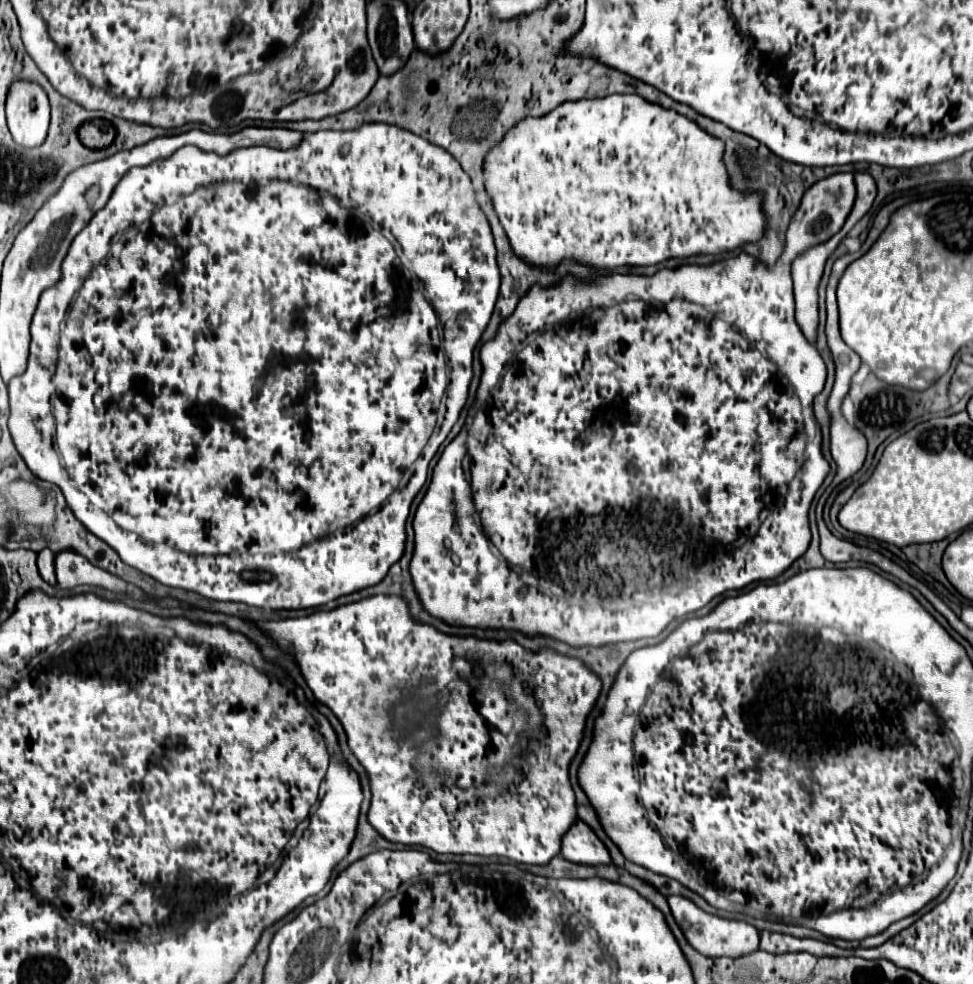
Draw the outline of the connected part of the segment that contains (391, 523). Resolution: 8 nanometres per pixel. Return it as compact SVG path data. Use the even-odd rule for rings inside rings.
M363 124L363 126L361 126L361 128L357 128L357 130L347 130L347 132L337 132L337 130L321 130L321 132L315 132L315 134L307 134L307 136L305 136L305 138L303 138L303 142L301 142L301 146L299 146L299 148L293 148L293 150L275 150L275 148L267 148L267 146L249 146L249 148L239 148L239 150L231 150L231 152L229 152L229 154L225 154L225 156L219 156L219 154L213 154L213 152L203 152L203 150L199 150L199 148L195 148L195 146L183 146L183 148L179 148L179 150L177 150L177 152L175 152L175 154L171 154L171 156L169 156L169 158L163 158L163 160L157 160L157 162L153 162L153 164L151 164L151 166L147 166L147 168L131 168L131 170L129 170L129 174L127 174L127 176L123 176L123 178L121 178L121 182L119 182L119 184L117 184L117 186L115 186L115 190L113 190L113 194L111 194L111 198L109 198L109 202L107 202L107 204L105 204L105 206L103 206L103 208L101 208L101 210L99 210L99 212L97 212L97 214L95 214L95 216L93 216L93 218L91 218L91 220L89 220L89 224L87 224L87 226L85 226L85 228L83 228L83 230L81 230L81 232L79 232L79 234L77 234L77 236L75 236L75 240L73 240L73 244L71 244L71 248L69 248L69 252L67 252L67 256L65 256L65 260L63 260L63 264L61 264L61 272L63 272L63 276L61 276L61 282L59 282L59 284L55 284L55 286L51 286L51 288L47 288L47 290L45 290L45 292L43 292L43 294L41 294L41 300L39 300L39 306L37 306L37 312L35 312L35 316L33 316L33 324L31 324L31 336L33 336L33 338L31 338L31 354L29 354L29 366L27 366L27 370L25 370L25 374L21 374L21 376L17 376L17 378L13 378L13 380L11 380L11 382L9 382L9 404L11 404L11 416L9 416L9 430L11 430L11 436L13 436L13 442L15 442L15 446L17 446L17 450L19 450L19 454L21 454L21 456L23 456L23 460L25 460L25 464L27 464L27 466L29 466L29 470L31 470L31 472L33 472L33 474L35 474L35 476L37 476L37 478L41 478L41 480L45 480L45 482L53 482L53 484L57 484L57 486L59 486L59 488L61 488L61 491L62 491L62 492L63 492L63 494L64 494L64 496L65 496L65 499L66 499L66 501L67 501L67 502L69 502L69 506L71 506L71 508L73 508L73 512L75 512L75 516L77 516L77 518L79 518L79 522L81 522L81 524L83 524L83 526L85 526L85 528L87 528L87 530L89 530L89 532L93 532L93 534L95 534L95 536L99 536L99 538L101 538L101 540L105 540L105 542L107 542L107 544L109 544L109 546L111 546L111 548L113 548L113 550L115 550L115 552L117 552L117 554L119 554L119 558L121 558L121 560L123 560L123 562L125 562L125 564L129 564L129 566L133 566L133 568L137 568L137 570L141 570L141 572L143 572L143 574L147 574L147 576L151 576L151 578L155 578L155 580L159 580L159 582L161 582L161 584L165 584L165 586L173 586L173 588L183 588L183 590L191 590L191 592L197 592L197 594L201 594L201 596L205 596L205 598L211 598L211 600L229 600L229 602L243 602L243 604L249 604L249 606L255 606L255 608L269 608L269 610L299 610L299 608L317 608L317 606L323 606L323 604L327 604L327 602L331 602L331 600L335 600L335 598L339 598L339 596L347 596L347 594L353 594L353 592L357 592L357 590L361 590L361 588L369 588L369 586L375 586L375 584L379 584L379 582L381 582L381 580L383 580L383 578L385 578L385 574L387 574L387 570L389 570L389 568L391 568L391 564L395 564L395 562L397 562L397 560L399 560L399 558L401 558L401 554L403 554L403 548L405 548L405 522L407 522L407 516L409 516L409 506L411 506L411 502L413 502L413 498L415 498L415 494L417 494L417 492L419 492L419 490L421 490L421 488L423 488L423 484L425 484L425 480L427 480L427 466L429 466L429 462L431 462L431 458L433 458L433 456L435 456L435 454L437 454L437 448L439 448L439 444L443 444L443 440L445 440L445 438L447 438L447 434L449 434L449 432L451 432L451 428L453 428L453 424L455 424L455 422L457 422L457 418L459 418L459 412L461 412L461 408L463 408L463 406L465 406L465 400L467 400L467 390L469 390L469 382L471 382L471 354L473 354L473 350L475 350L475 344L477 344L477 342L479 342L479 338L481 338L481 334L483 334L483 330L485 330L485 326L487 326L487 322L489 322L489 318L491 318L491 314L493 314L493 306L495 306L495 300L497 300L497 294L499 294L499 268L497 268L497 260L495 260L495 254L497 254L497 252L495 252L495 244L493 244L493 234L491 234L491 228L489 228L489 222L487 222L487 218L485 218L485 214L483 214L483 212L481 212L481 208L479 208L479 204L477 204L477 200L475 200L475 192L473 192L473 186L471 186L471 180L469 180L469 176L467 176L467 174L465 174L465 172L463 172L463 168L461 168L461 166L459 166L459 162L457 162L457 160L455 160L455 158L453 158L453 156L451 156L451 154L449 154L449 152L447 152L447 150L443 150L443 148L439 148L439 146L435 146L435 144L431 144L431 142L427 142L427 140L423 140L423 138L421 138L421 136L415 136L415 134L411 134L411 132L407 132L407 130L401 130L401 128L397 128L397 126L387 126L387 124ZM397 249L400 249L400 251L403 251L403 256L405 256L405 258L407 258L407 260L405 260L405 262L409 262L409 268L413 268L413 272L415 272L415 274L411 274L411 272L409 272L409 268L407 268L407 266L403 266L403 268L402 268L402 264L401 264L401 262L400 262L400 260L399 260L399 259L397 259L397 254L395 254L395 250L397 250ZM439 324L443 324L443 336L439 336L439 330L437 330L437 326L439 326ZM445 388L447 388L447 403L446 403L446 407L447 407L447 410L446 410L446 412L445 412L445 420L443 420L443 426L441 426L441 428L439 428L439 430L437 430L437 410L439 410L439 402L441 402L441 398L443 398L443 394L445 394ZM415 460L417 460L417 466L415 466L415 472L413 472L413 476L411 476L411 478L409 478L409 482L407 482L407 484L405 484L405 486L403 486L403 488L399 488L399 484L401 484L401 478L403 478L403 474L405 474L405 470L407 470L407 468L409 468L409 466L411 466L411 464L413 464L413 462L415 462ZM315 558L319 558L319 562L323 562L323 566L315 566Z

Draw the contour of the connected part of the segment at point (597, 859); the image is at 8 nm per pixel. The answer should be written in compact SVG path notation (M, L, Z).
M575 820L575 824L563 834L561 856L567 858L569 862L589 866L611 864L607 848L603 846L603 842L599 842L595 832L583 820Z

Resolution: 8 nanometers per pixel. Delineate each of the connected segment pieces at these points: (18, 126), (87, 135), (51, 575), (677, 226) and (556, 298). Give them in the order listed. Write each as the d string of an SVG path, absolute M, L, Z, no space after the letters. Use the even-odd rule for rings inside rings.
M17 80L7 92L7 124L21 146L41 146L49 128L49 100L37 82Z
M95 118L89 122L83 122L77 130L79 140L87 148L107 148L115 140L115 126L105 118Z
M45 548L45 550L39 552L39 556L37 556L37 566L39 566L41 578L43 578L45 582L57 584L57 580L55 580L55 554L53 554L49 548Z
M607 96L601 100L585 100L585 102L565 102L555 108L551 114L543 118L525 118L519 126L511 128L499 146L489 152L485 158L485 184L491 192L495 210L499 220L509 236L509 242L515 254L521 254L523 260L535 266L557 266L563 258L577 258L583 264L599 266L599 268L615 268L623 264L631 266L649 266L659 264L667 258L683 258L693 254L719 254L727 250L735 250L745 242L757 242L763 236L765 214L761 212L761 192L743 194L731 188L727 182L727 170L723 166L723 142L711 138L705 130L701 130L695 122L677 114L675 110L665 110L659 104L651 104L639 96ZM529 134L539 134L537 140L529 140Z
M833 174L829 178L815 182L803 194L801 204L795 210L785 234L783 254L773 266L763 264L761 260L741 252L727 260L713 262L711 266L683 264L675 270L661 268L653 276L609 274L609 276L599 276L589 282L583 282L567 274L557 286L549 286L549 288L541 288L539 284L531 286L531 292L527 292L525 298L519 300L515 312L499 324L495 338L483 344L481 348L483 374L481 374L474 407L476 410L485 408L475 414L475 420L473 416L466 419L464 429L471 426L469 436L467 436L467 430L461 430L459 435L446 446L433 469L427 494L415 512L415 518L413 518L415 552L409 564L409 574L423 610L427 610L431 616L441 618L451 626L453 624L477 626L481 630L505 628L505 630L521 632L529 638L547 636L547 638L565 642L573 648L587 648L587 646L599 648L607 644L659 636L669 626L669 622L683 618L687 614L693 614L695 610L701 610L715 596L727 590L741 590L751 582L773 580L775 576L781 576L791 566L793 560L803 556L811 541L809 518L807 518L811 500L814 499L815 492L819 490L819 486L823 484L825 476L831 470L827 460L821 454L821 428L813 416L813 398L825 386L827 368L821 354L815 350L813 344L805 340L803 332L795 322L791 264L799 254L803 254L805 250L817 244L827 242L833 234L839 232L839 228L843 226L845 218L851 212L853 200L855 200L853 174ZM669 300L671 302L677 300L675 302L677 308L673 306L673 312L669 312L671 310ZM683 308L691 310L693 318L685 318ZM579 314L587 318L587 324L591 324L591 328L583 328ZM467 454L471 456L471 488L462 468L462 460L468 458ZM479 516L487 537L480 527ZM487 538L499 548L499 552L509 564L523 570L525 578L529 580L529 586L519 578L515 570L507 570L507 562L501 562L493 556L493 552L489 550ZM523 588L527 588L527 594L521 592Z

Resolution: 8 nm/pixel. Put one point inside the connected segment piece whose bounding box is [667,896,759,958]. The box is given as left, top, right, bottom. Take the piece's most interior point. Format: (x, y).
(710, 935)

